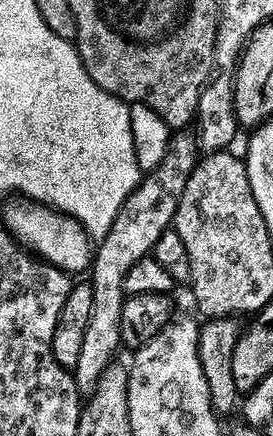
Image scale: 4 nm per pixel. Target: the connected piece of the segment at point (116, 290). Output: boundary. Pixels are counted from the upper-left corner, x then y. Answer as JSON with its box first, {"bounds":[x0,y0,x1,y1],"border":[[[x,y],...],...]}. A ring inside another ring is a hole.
{"bounds":[74,130,201,394],"border":[[[180,130],[171,137],[169,149],[161,165],[147,173],[140,181],[140,187],[130,194],[122,206],[110,234],[102,237],[95,249],[90,283],[94,290],[94,310],[90,314],[90,326],[86,330],[86,342],[82,342],[82,355],[74,369],[76,385],[81,393],[90,394],[98,386],[102,374],[109,368],[116,350],[121,349],[120,322],[125,302],[124,282],[131,267],[149,259],[163,238],[163,235],[175,225],[178,206],[182,194],[186,194],[186,182],[194,174],[198,159],[201,157],[200,142],[197,133],[192,130]]]}

